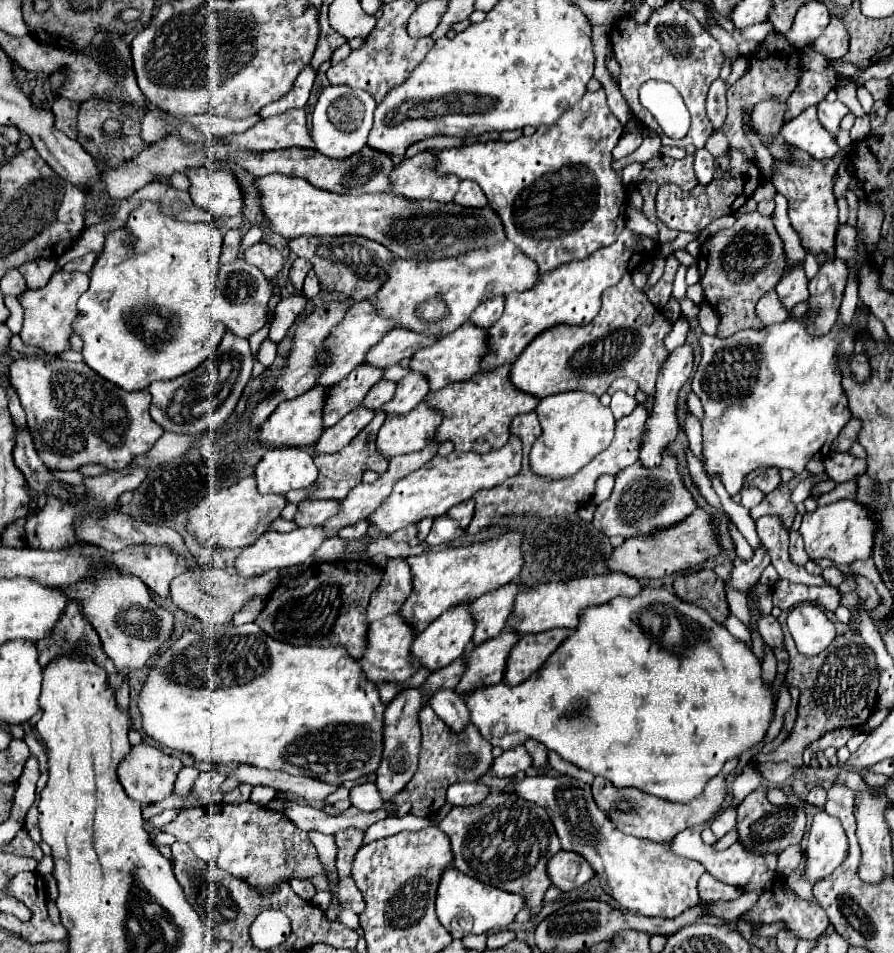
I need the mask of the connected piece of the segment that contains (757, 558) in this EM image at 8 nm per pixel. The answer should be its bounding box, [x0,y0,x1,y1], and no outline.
[732,545,770,593]

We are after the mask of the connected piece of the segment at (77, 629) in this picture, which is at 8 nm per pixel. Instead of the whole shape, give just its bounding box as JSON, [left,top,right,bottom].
[34,601,120,689]

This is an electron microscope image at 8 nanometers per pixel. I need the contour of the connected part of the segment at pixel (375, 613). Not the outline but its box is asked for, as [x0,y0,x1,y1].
[366,559,412,623]

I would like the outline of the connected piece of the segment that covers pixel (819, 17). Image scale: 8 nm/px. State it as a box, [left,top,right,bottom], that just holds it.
[784,1,830,49]

